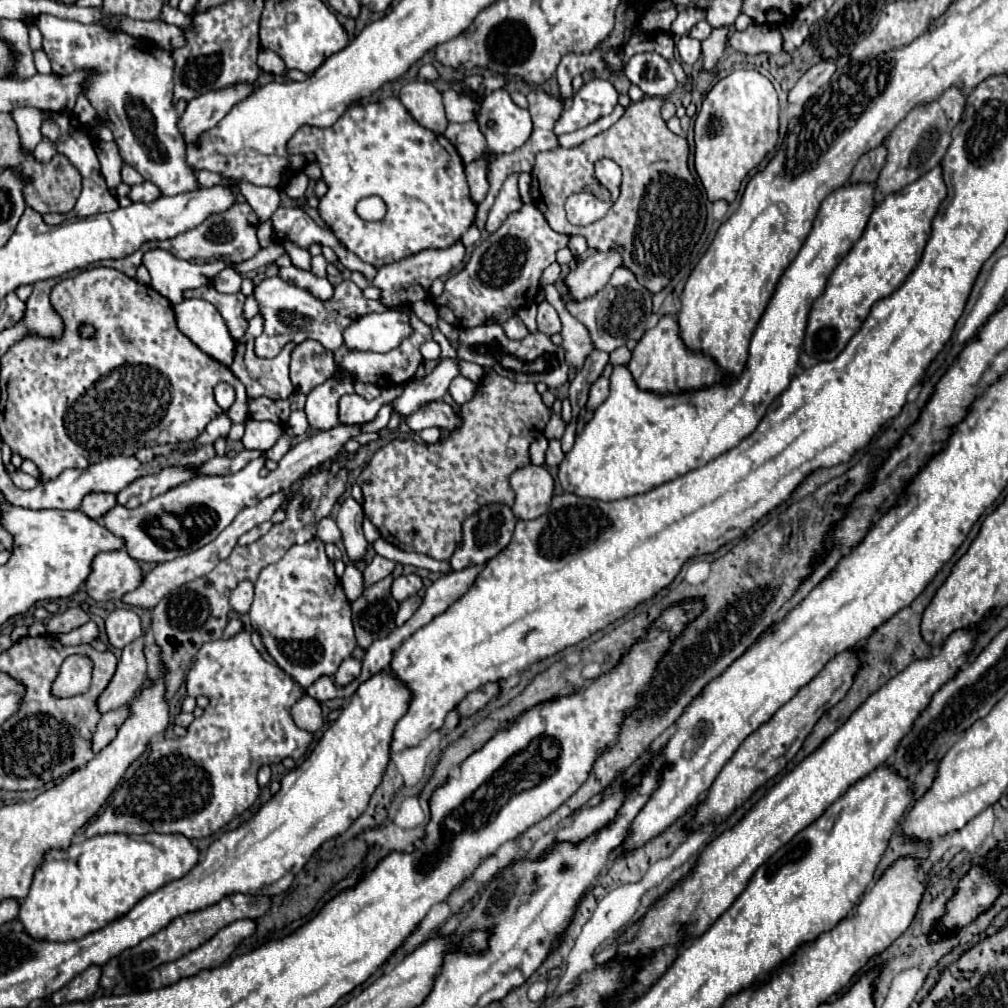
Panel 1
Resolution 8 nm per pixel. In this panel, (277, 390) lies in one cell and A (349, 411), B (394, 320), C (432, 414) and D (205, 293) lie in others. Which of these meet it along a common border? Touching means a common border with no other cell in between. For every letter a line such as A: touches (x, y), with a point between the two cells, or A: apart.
A: apart
B: apart
C: apart
D: touches (246, 330)

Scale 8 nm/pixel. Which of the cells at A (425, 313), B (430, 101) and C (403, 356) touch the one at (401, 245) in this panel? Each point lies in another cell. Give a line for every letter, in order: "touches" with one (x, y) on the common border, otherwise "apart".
A: apart
B: touches (414, 118)
C: apart

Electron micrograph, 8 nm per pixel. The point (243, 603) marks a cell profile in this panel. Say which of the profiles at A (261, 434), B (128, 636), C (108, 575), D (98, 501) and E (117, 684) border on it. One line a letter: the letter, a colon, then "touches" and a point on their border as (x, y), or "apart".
A: apart
B: apart
C: apart
D: apart
E: apart

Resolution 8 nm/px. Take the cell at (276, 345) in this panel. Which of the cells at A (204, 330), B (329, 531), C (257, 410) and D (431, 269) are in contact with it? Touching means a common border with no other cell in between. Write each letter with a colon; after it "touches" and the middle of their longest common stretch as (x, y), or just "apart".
A: apart
B: apart
C: apart
D: touches (385, 302)

